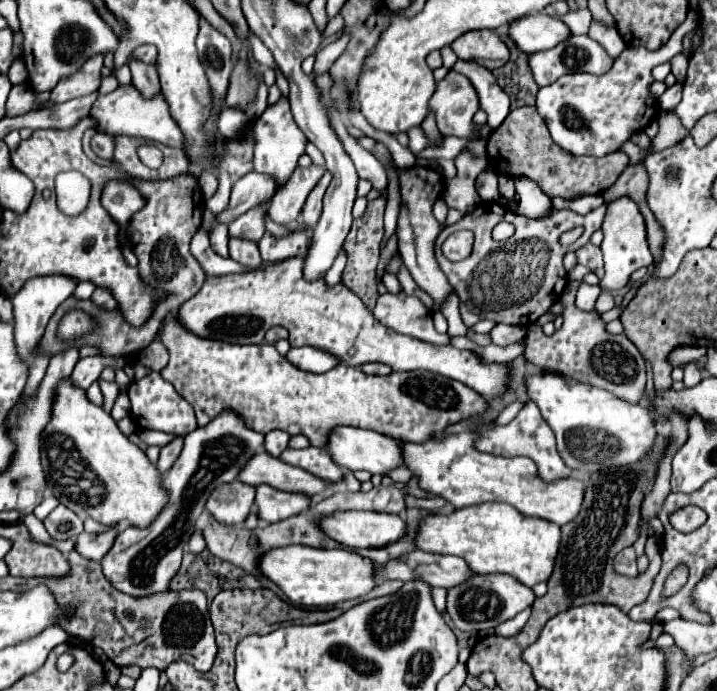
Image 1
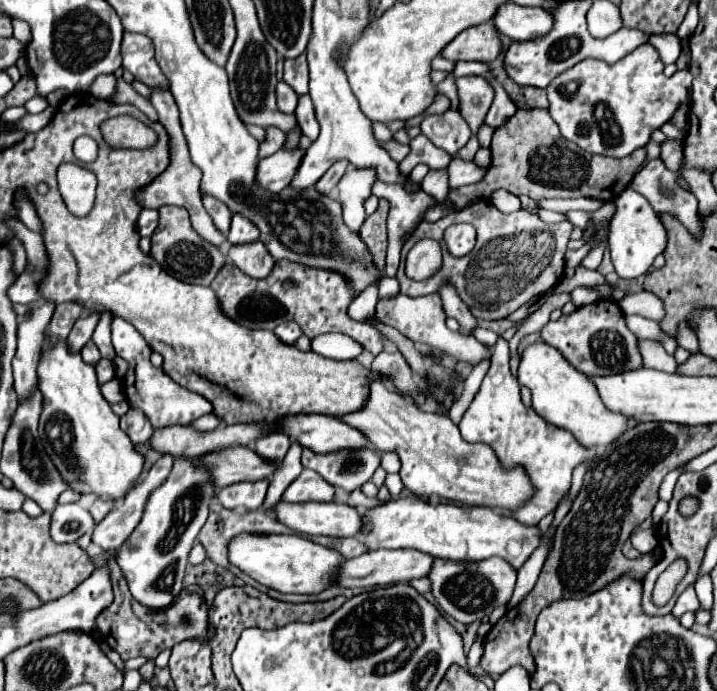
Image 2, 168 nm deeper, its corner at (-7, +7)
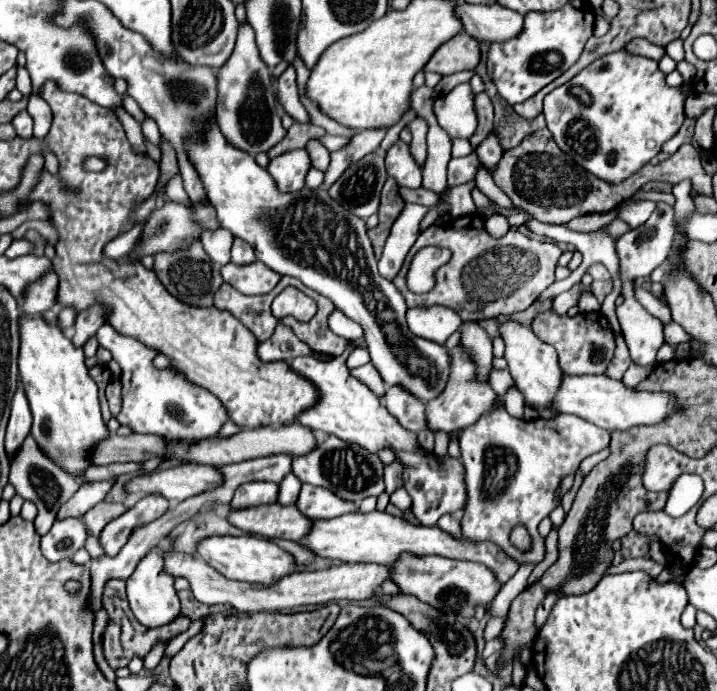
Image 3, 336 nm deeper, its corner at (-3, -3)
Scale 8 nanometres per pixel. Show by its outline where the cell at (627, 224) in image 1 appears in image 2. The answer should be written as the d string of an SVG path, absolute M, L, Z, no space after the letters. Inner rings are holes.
M626 188L624 194L620 194L614 200L614 204L616 212L610 222L610 236L608 236L612 264L620 278L638 278L648 272L654 258L666 248L666 230L658 220L658 214L652 210L652 206L648 206L648 200L642 194L634 192L632 188Z

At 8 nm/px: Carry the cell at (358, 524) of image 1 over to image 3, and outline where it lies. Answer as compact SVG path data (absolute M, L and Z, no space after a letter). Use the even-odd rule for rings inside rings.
M268 504L258 508L230 508L228 522L248 534L284 540L300 540L308 534L312 526L312 520L302 516L296 506L282 504Z

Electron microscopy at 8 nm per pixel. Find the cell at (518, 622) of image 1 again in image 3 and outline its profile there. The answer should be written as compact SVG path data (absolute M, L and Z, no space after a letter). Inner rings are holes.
M378 510L368 514L362 514L362 512L342 514L330 520L312 520L312 528L308 536L300 538L298 544L312 550L320 558L330 558L340 562L374 562L374 564L392 566L398 560L400 552L412 552L416 556L436 554L436 556L454 558L454 560L472 560L488 566L502 584L506 584L518 570L518 564L510 560L496 544L490 544L490 542L472 544L466 540L454 540L438 526L410 524L404 518L396 518Z

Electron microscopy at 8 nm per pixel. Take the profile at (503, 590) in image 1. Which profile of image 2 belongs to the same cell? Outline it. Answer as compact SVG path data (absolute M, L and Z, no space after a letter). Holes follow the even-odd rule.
M436 558L428 574L428 578L432 580L432 594L436 596L438 606L462 624L482 620L492 614L492 608L506 606L512 598L516 576L518 572L502 558L488 558L484 562L448 562Z

